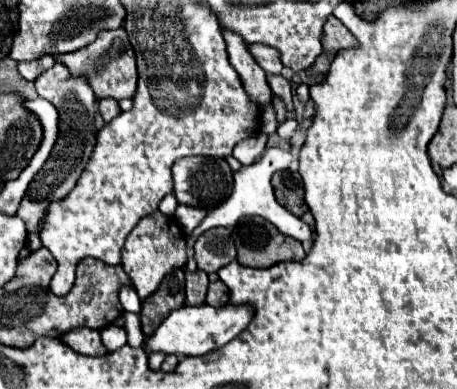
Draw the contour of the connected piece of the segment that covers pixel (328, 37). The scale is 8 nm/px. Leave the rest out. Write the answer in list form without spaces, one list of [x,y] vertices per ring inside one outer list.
[[[331,16],[325,24],[325,34],[323,34],[323,52],[321,56],[313,62],[313,66],[307,70],[307,76],[319,76],[319,74],[327,74],[329,66],[333,62],[333,58],[337,56],[337,52],[341,48],[353,48],[357,46],[357,38],[353,38],[353,34],[335,18]]]

